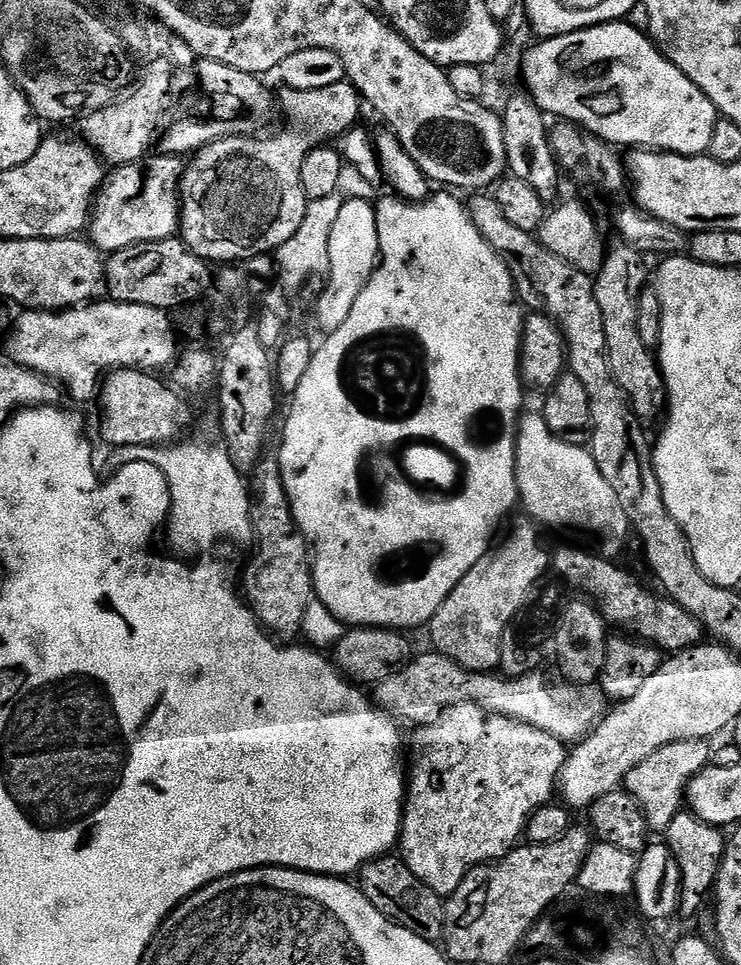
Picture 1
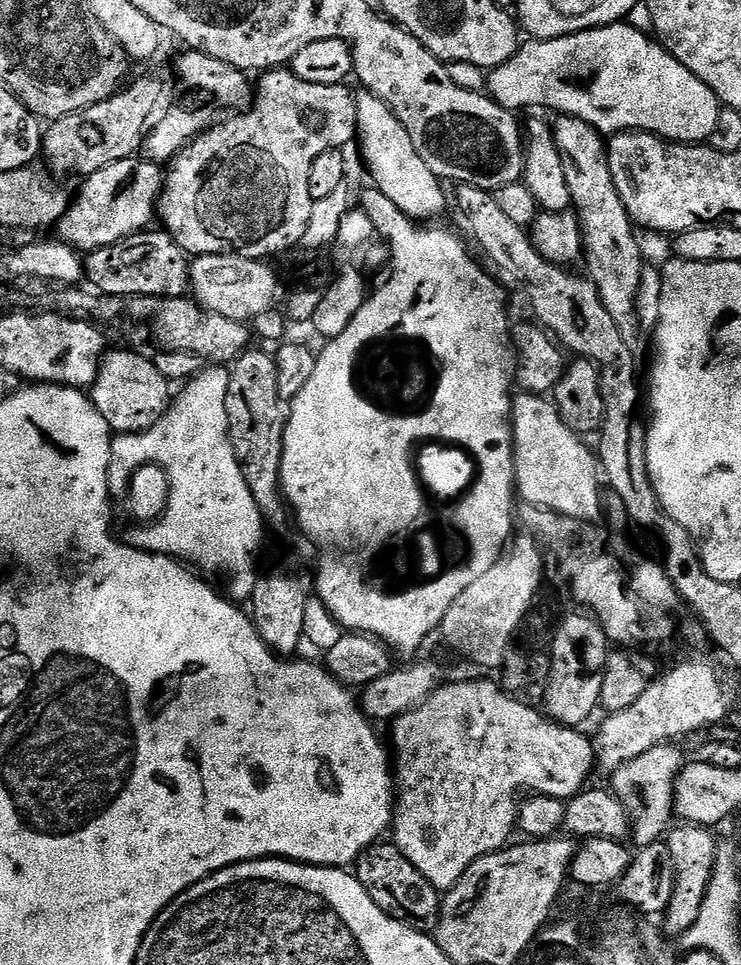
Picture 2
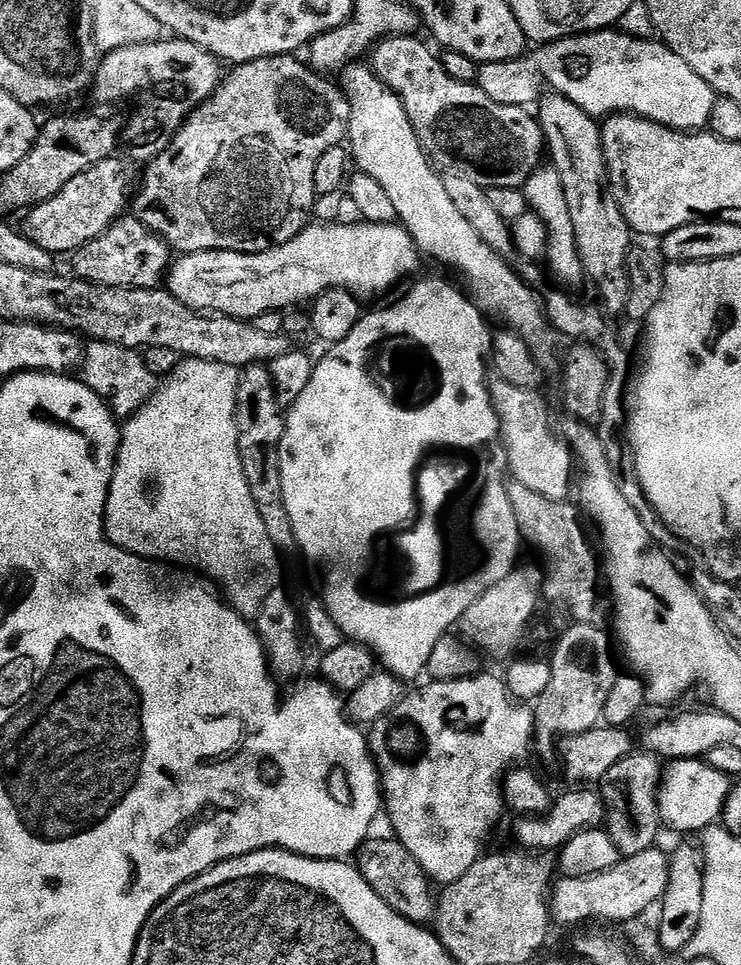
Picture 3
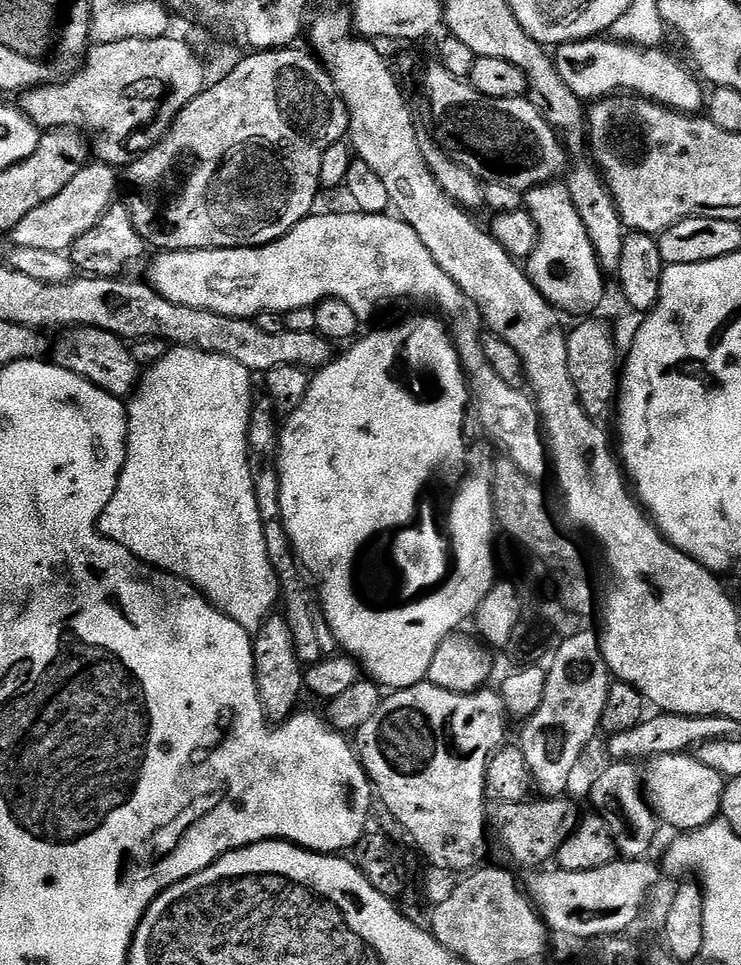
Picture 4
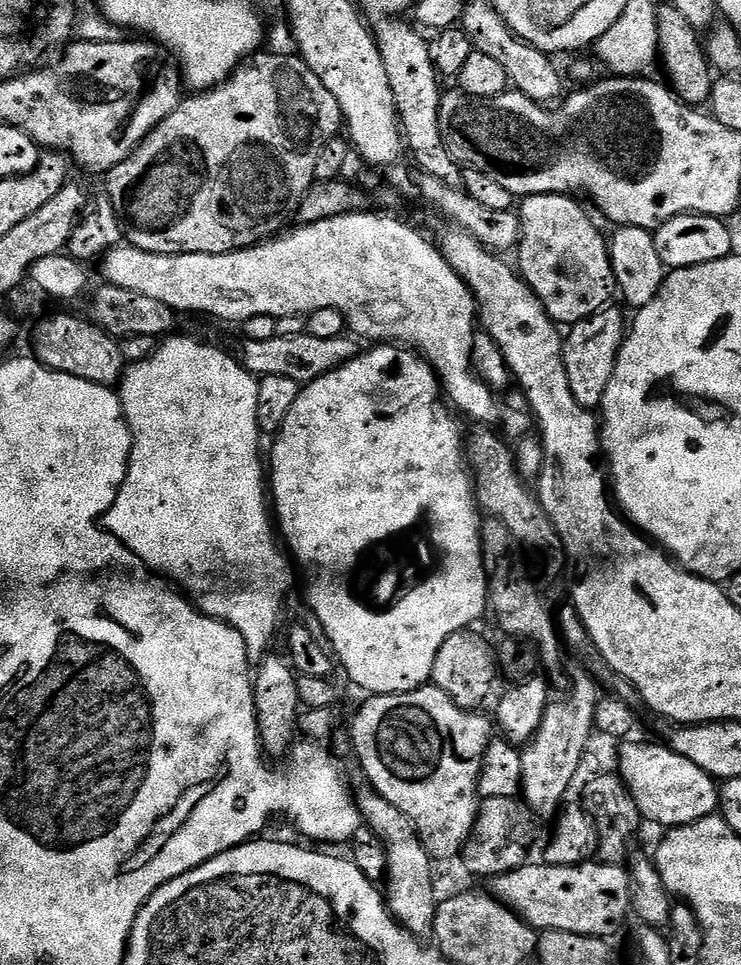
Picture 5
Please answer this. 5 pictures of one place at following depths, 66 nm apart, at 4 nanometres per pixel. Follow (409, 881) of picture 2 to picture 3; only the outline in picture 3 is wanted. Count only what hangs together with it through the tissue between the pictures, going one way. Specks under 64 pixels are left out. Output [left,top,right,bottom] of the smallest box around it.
[354,838,437,926]

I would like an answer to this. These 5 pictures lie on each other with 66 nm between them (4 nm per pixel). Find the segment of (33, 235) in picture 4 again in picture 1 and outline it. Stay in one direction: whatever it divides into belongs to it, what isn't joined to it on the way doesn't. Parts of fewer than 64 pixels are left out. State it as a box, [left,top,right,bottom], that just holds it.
[90,154,185,254]

